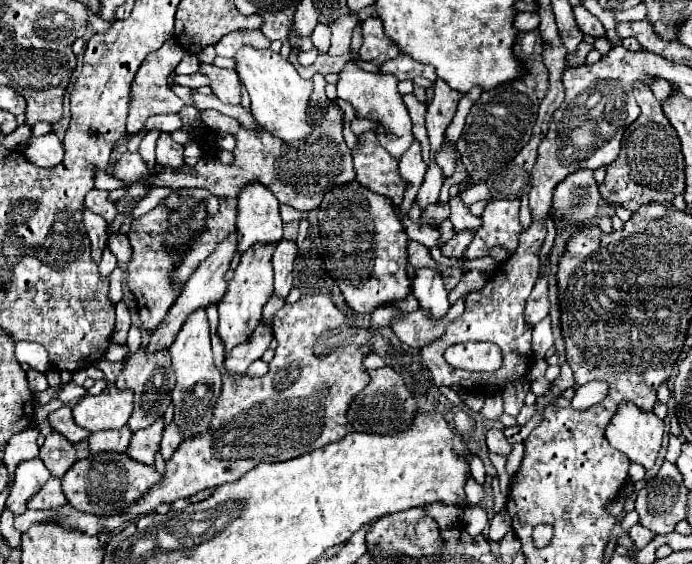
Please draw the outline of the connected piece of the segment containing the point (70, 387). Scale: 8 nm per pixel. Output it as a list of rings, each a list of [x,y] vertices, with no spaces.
[[[67,383],[67,385],[63,385],[63,391],[61,391],[59,399],[61,399],[63,403],[69,403],[69,401],[73,401],[73,399],[81,399],[85,393],[87,393],[85,387],[79,387],[79,385],[75,385],[75,383]]]

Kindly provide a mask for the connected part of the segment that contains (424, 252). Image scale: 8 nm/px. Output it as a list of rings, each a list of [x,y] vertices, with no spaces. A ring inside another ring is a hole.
[[[409,241],[407,253],[409,253],[409,265],[413,269],[417,269],[417,267],[437,267],[437,263],[433,261],[433,257],[429,255],[429,249],[423,247],[417,241]]]

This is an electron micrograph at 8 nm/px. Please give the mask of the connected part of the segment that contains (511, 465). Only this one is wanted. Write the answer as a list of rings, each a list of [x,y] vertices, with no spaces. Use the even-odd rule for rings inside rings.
[[[516,443],[513,445],[513,450],[510,453],[509,457],[507,457],[505,468],[507,473],[511,477],[515,476],[517,471],[519,470],[519,466],[523,459],[524,450],[525,448],[522,443]]]

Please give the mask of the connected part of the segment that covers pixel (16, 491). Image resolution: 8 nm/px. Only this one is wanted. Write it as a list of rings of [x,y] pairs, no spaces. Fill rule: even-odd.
[[[39,457],[21,461],[15,471],[15,483],[5,501],[5,509],[9,509],[15,517],[23,515],[27,509],[27,501],[47,483],[49,477],[51,475]]]

